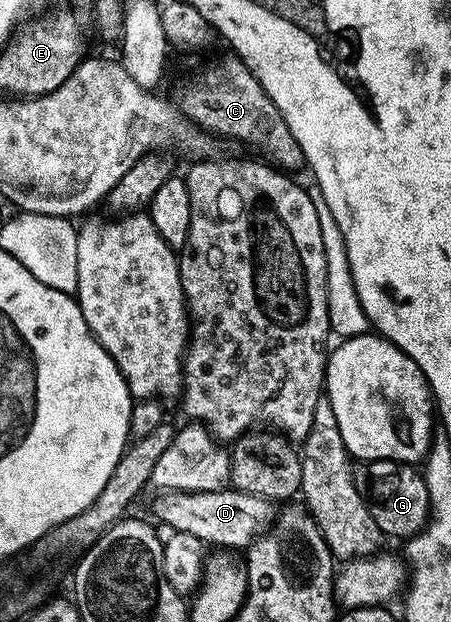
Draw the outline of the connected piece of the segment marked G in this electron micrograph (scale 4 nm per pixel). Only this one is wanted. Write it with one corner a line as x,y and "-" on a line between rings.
372,461
369,466
371,485
366,498
371,506
373,523
377,523
387,539
416,537
426,527
427,518
431,515
429,491
425,491
422,472
414,464
405,461

